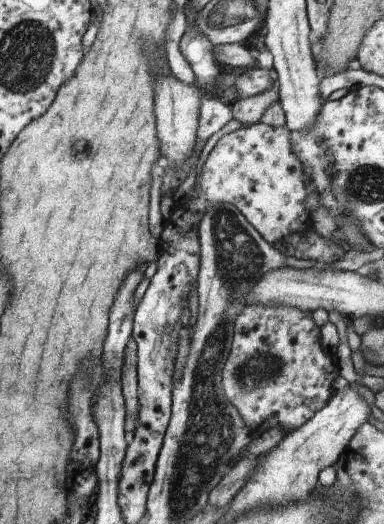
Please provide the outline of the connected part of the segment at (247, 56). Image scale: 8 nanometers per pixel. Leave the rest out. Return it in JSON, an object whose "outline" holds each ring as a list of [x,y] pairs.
{"outline":[[[214,44],[212,49],[214,61],[220,65],[232,67],[272,69],[273,56],[267,49],[258,51],[242,44]]]}

